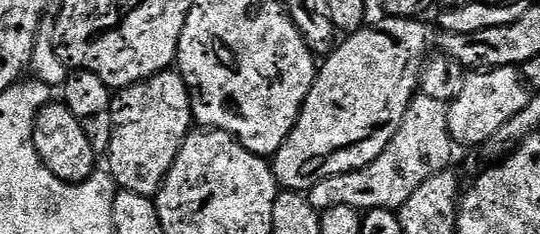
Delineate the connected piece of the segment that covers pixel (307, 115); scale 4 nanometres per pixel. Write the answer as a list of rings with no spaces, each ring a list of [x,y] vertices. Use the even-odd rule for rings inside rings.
[[[386,16],[379,24],[367,23],[357,32],[349,33],[343,39],[346,41],[343,44],[341,41],[321,61],[314,84],[310,87],[308,98],[302,103],[288,138],[272,157],[274,177],[279,189],[305,193],[324,178],[355,172],[376,162],[376,158],[384,154],[388,142],[392,142],[396,130],[400,130],[400,122],[404,122],[404,114],[419,91],[422,65],[432,52],[430,47],[434,44],[434,32],[425,28],[422,22],[418,18]]]

